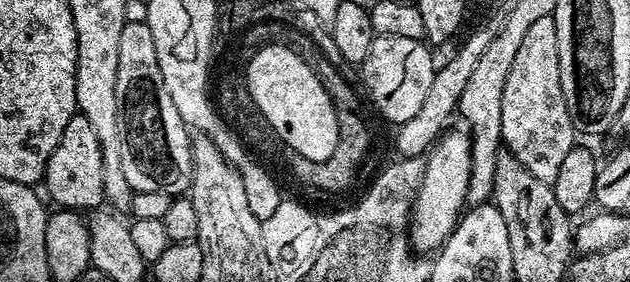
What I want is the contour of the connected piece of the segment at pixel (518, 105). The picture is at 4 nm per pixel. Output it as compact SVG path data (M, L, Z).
M552 16L536 19L531 24L515 54L503 87L501 139L504 148L510 149L535 179L546 183L559 175L567 151L573 149L575 130L563 99L563 83L559 79L559 35Z

